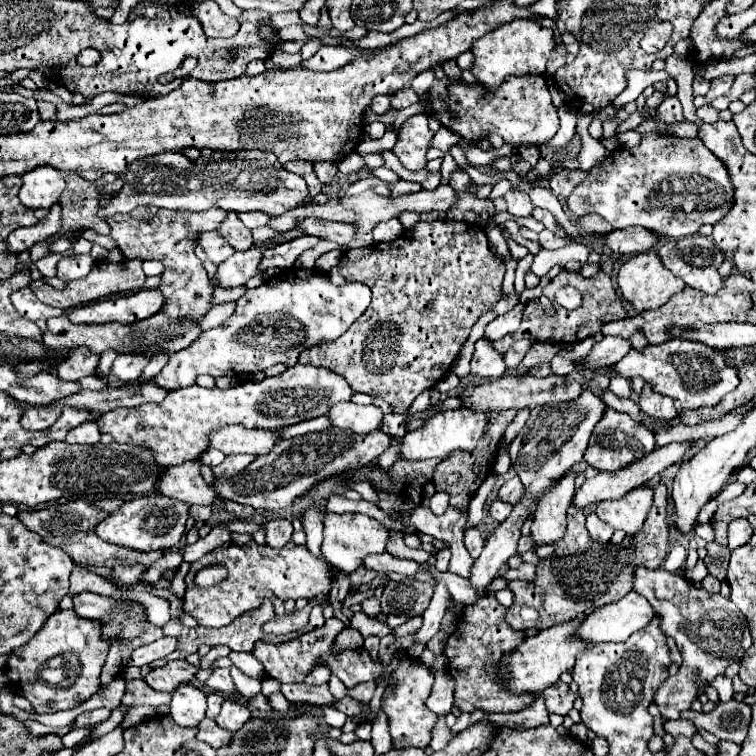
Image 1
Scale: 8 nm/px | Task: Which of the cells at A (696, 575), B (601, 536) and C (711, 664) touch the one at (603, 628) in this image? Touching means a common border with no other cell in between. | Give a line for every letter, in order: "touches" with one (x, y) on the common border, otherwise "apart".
A: apart
B: apart
C: touches (648, 601)

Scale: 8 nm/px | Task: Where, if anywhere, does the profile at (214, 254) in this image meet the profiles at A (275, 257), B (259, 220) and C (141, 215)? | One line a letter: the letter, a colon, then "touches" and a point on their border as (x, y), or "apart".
A: apart
B: apart
C: touches (200, 234)

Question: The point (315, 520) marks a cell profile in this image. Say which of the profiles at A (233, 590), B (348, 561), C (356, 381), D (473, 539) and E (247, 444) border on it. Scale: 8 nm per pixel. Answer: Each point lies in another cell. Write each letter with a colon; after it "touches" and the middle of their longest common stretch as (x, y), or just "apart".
A: touches (311, 552)
B: touches (322, 534)
C: apart
D: apart
E: apart

